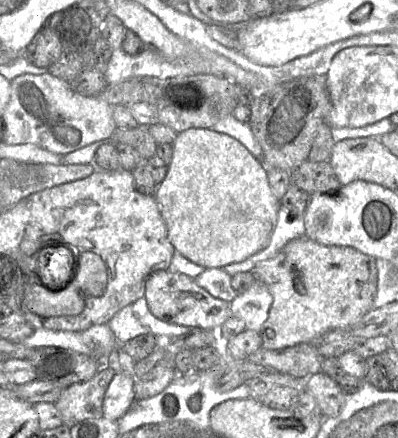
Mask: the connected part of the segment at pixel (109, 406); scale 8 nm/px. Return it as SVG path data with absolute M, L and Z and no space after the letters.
M124 372L116 373L106 390L103 402L103 417L118 421L134 404L135 377Z

